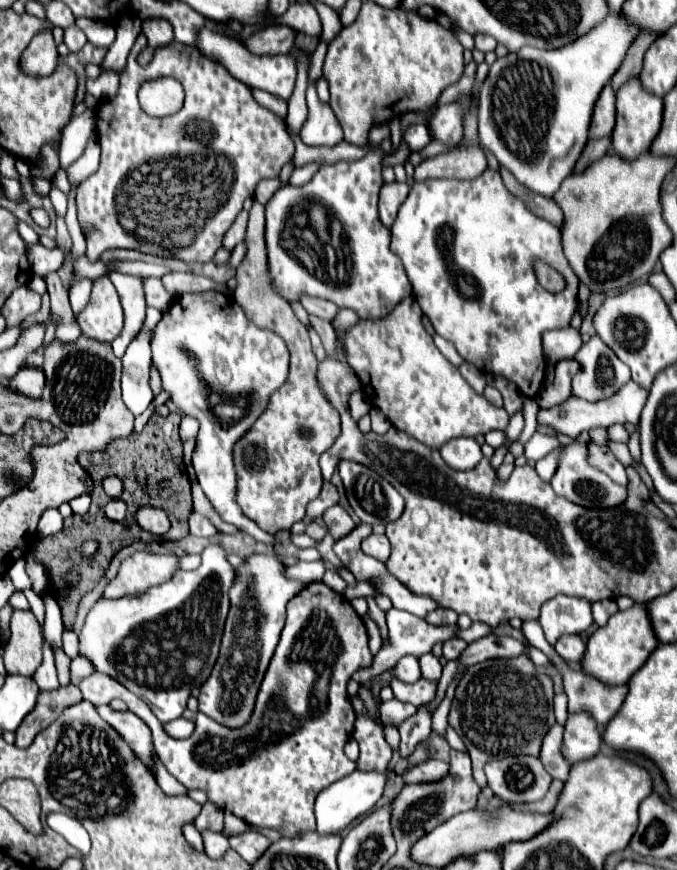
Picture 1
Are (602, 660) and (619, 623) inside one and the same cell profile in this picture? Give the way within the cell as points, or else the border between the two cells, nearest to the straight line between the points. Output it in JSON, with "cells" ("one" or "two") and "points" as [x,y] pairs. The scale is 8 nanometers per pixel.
{"cells":"one","points":[[617,642]]}

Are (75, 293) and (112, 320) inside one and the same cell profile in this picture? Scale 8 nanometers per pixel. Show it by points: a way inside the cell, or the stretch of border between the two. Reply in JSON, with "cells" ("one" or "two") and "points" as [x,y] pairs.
{"cells":"two","points":[[76,318],[79,317],[79,315],[84,311],[84,308],[88,305],[88,302],[90,301],[93,283]]}

